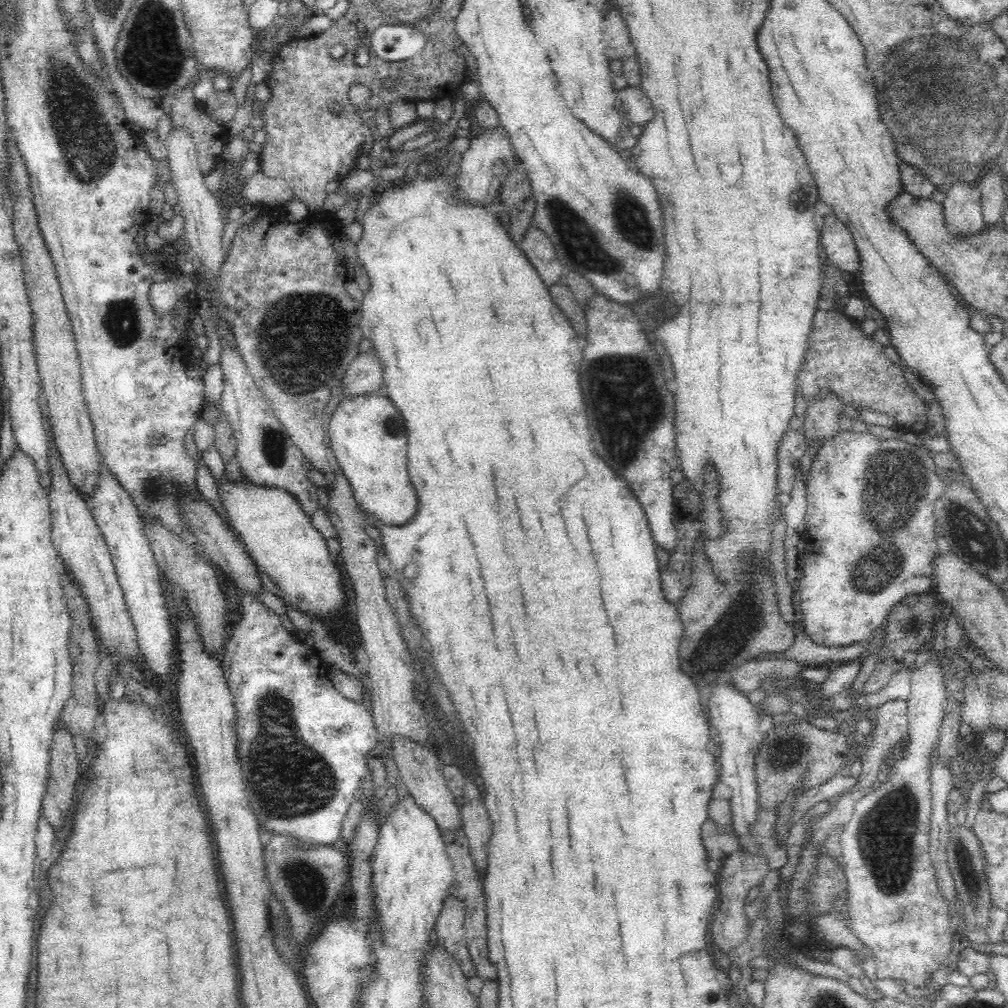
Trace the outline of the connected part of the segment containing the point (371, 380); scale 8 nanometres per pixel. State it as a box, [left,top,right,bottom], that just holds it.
[340,348,384,400]

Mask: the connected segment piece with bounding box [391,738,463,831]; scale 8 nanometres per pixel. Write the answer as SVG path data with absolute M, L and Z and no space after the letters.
M410 738L392 739L391 750L393 759L397 763L402 786L415 800L415 803L432 816L440 830L455 831L460 827L463 828L460 805L448 788L447 780L441 771L442 765L434 751L427 745Z

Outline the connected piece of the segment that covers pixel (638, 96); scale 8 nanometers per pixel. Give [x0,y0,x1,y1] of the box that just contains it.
[618,85,654,126]

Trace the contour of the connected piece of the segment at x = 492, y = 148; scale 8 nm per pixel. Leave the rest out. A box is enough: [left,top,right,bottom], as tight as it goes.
[455,126,518,205]

